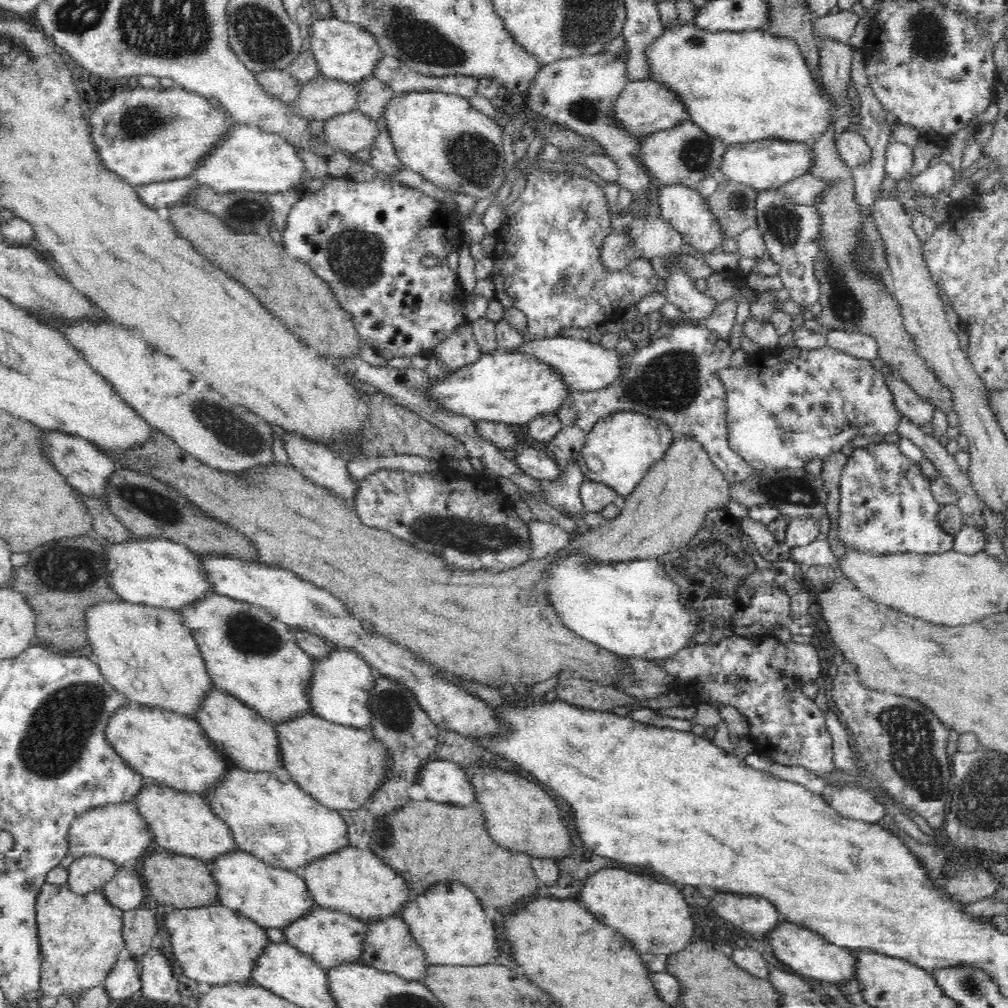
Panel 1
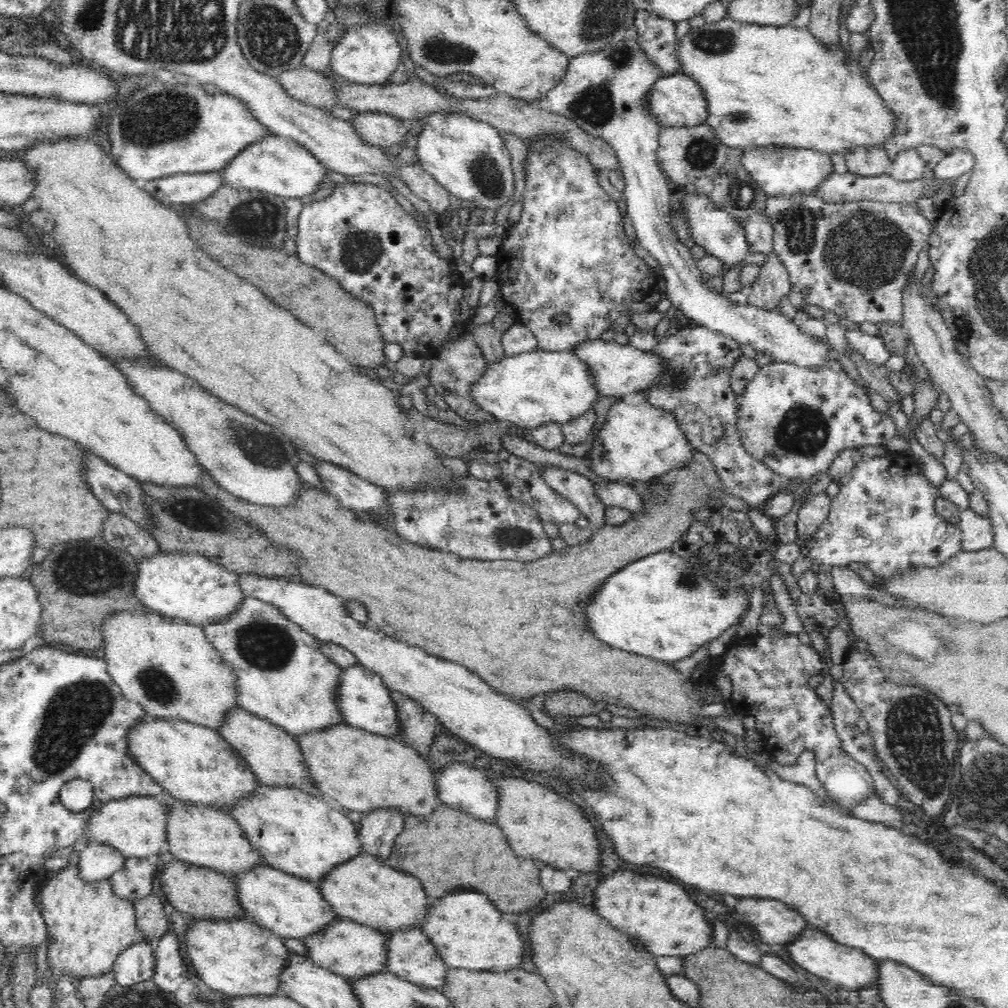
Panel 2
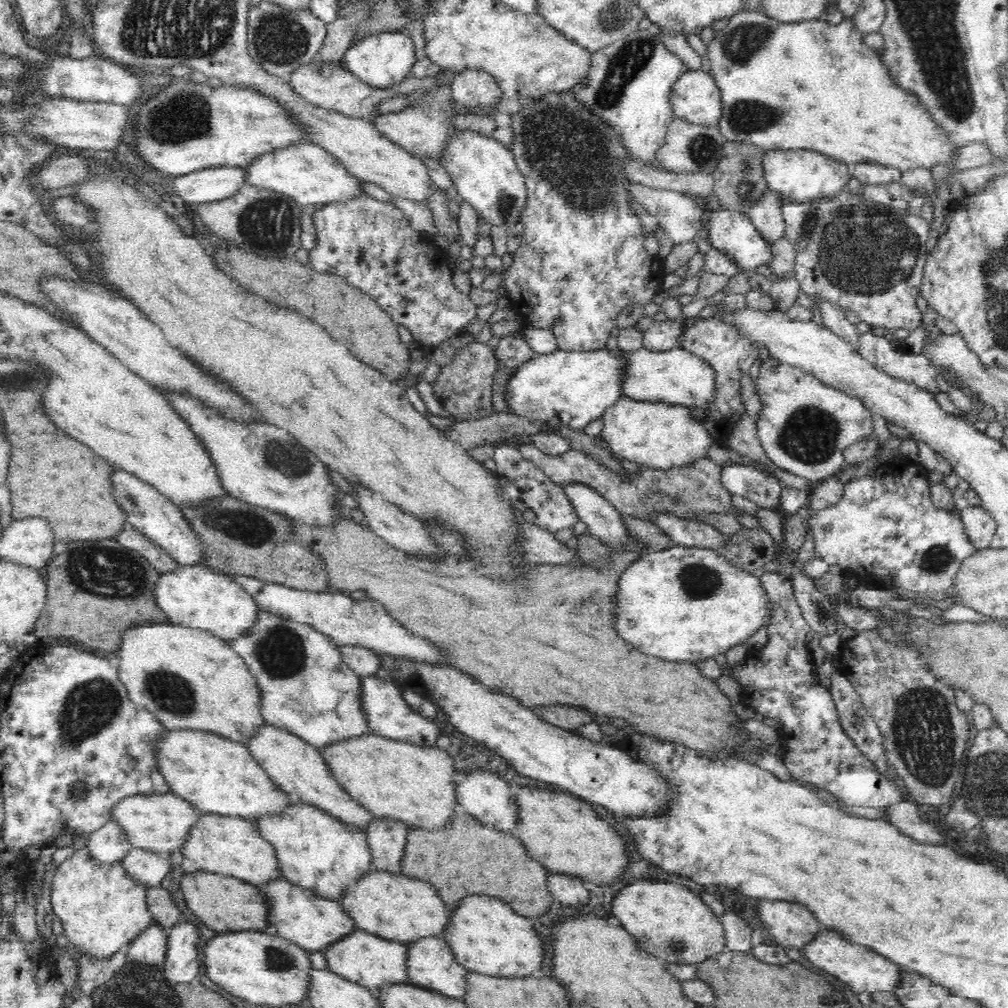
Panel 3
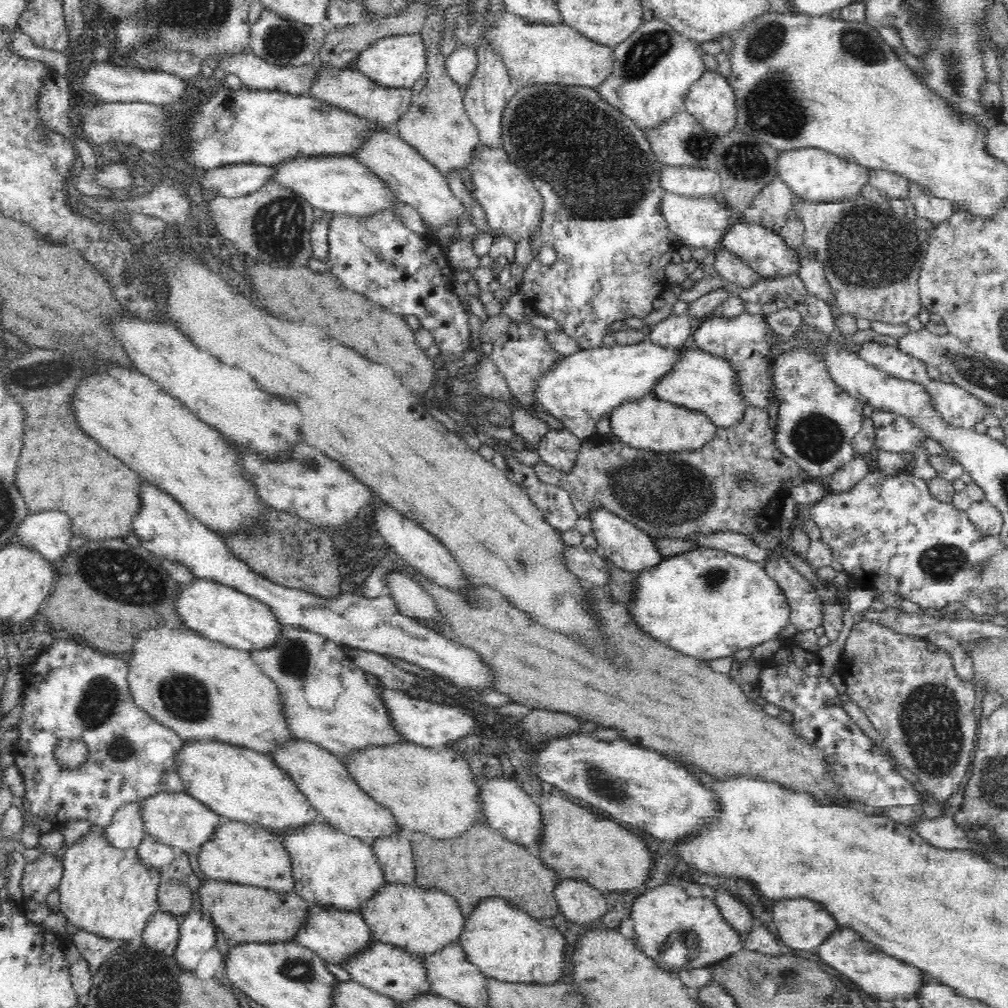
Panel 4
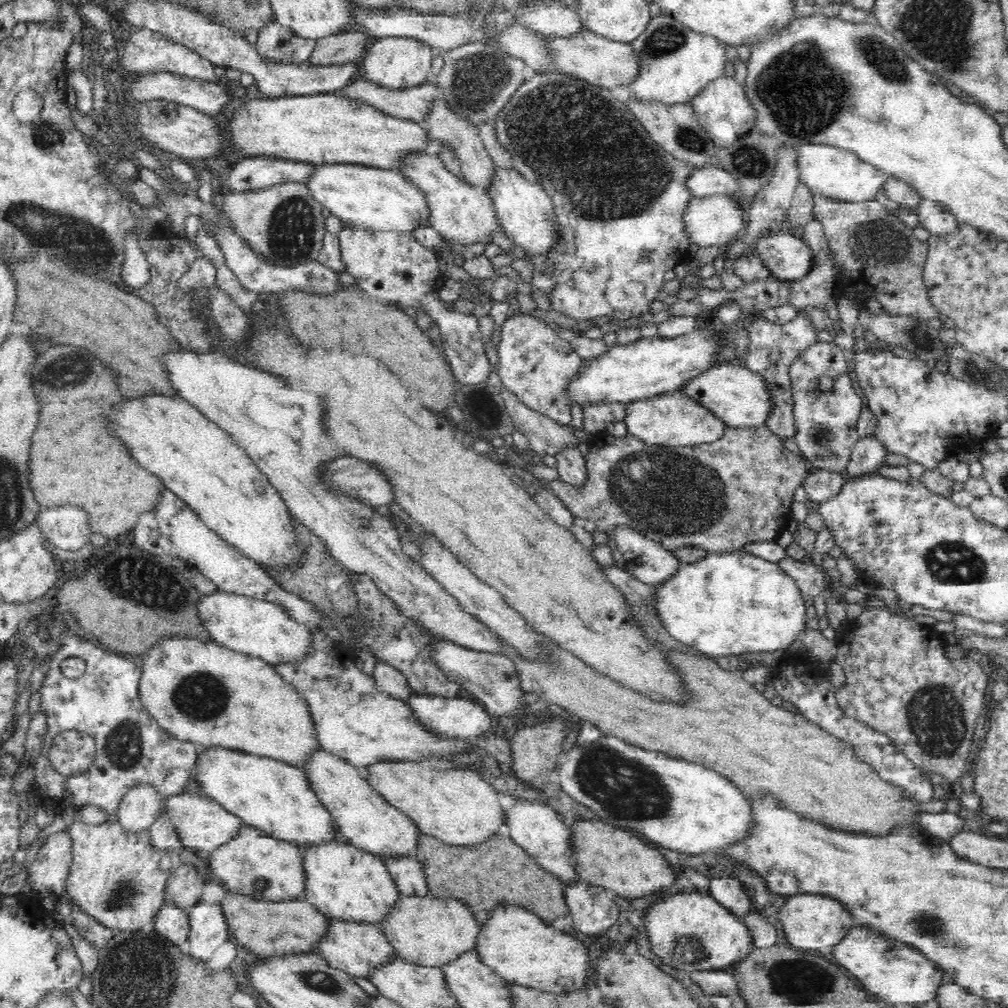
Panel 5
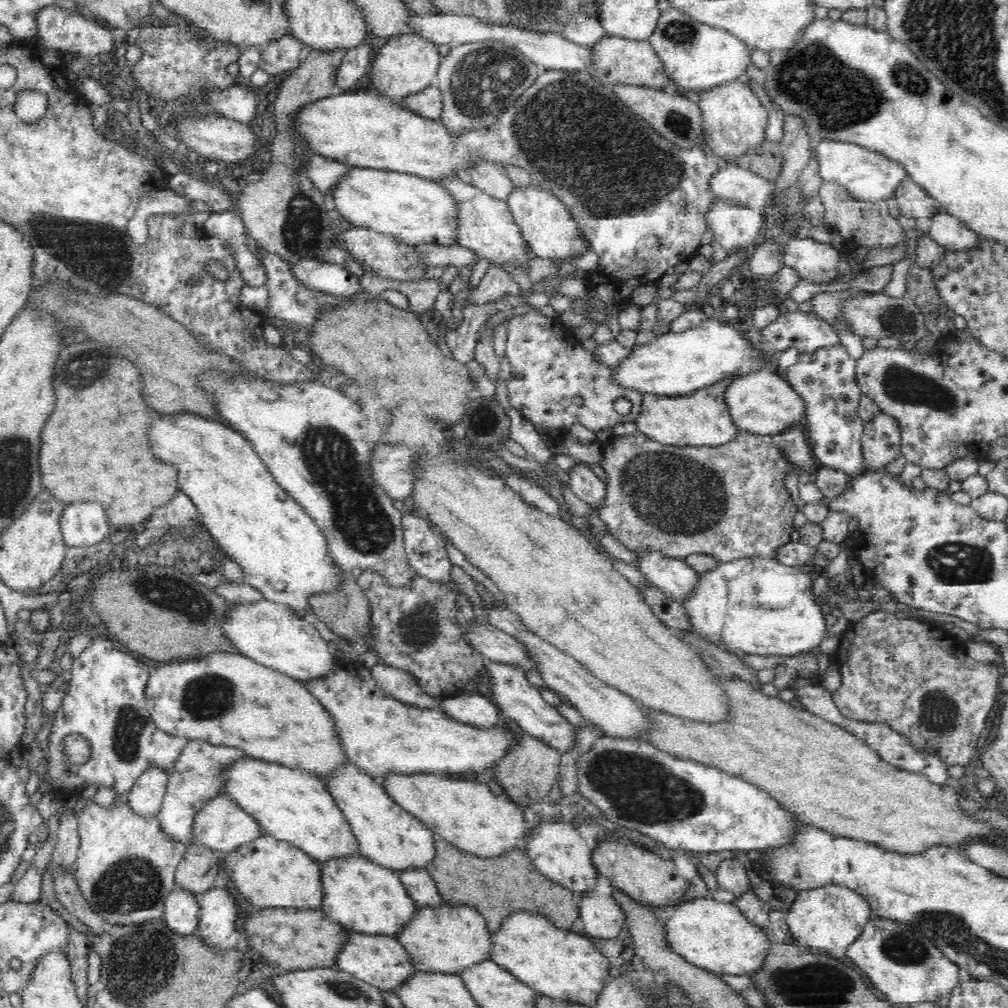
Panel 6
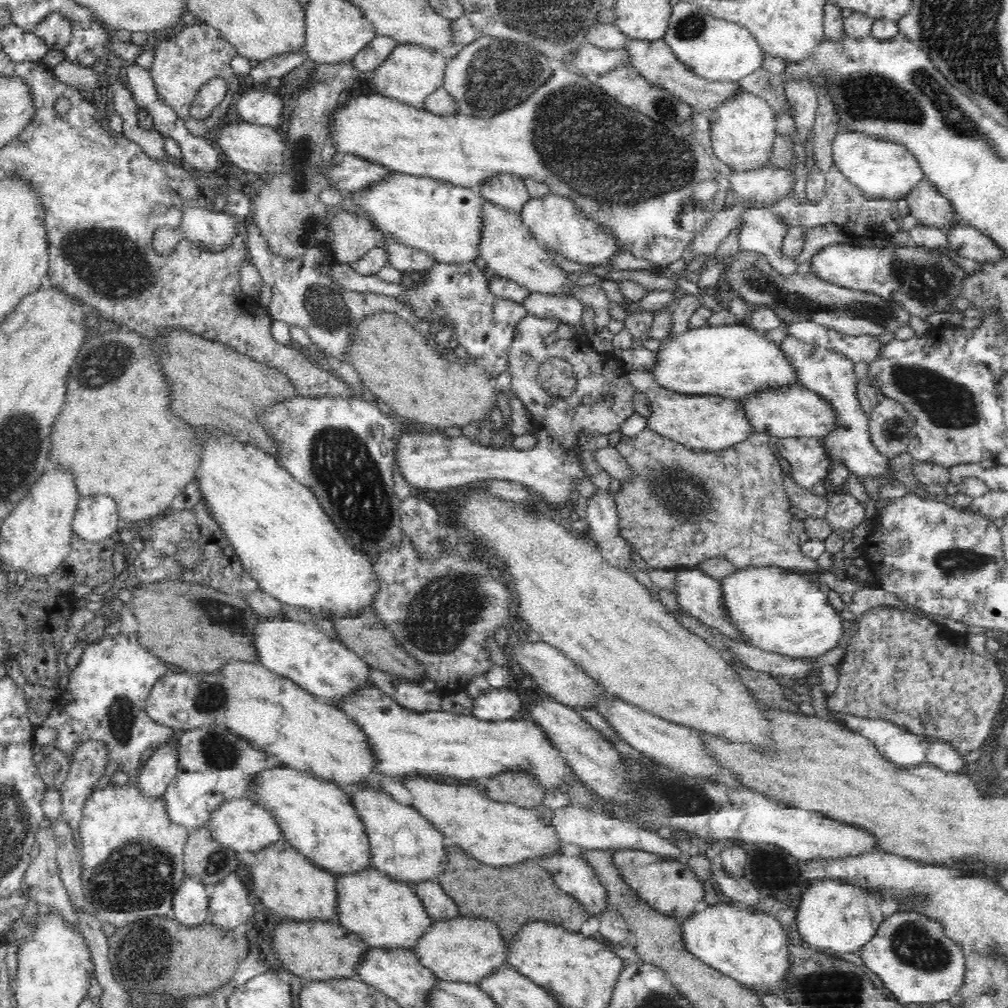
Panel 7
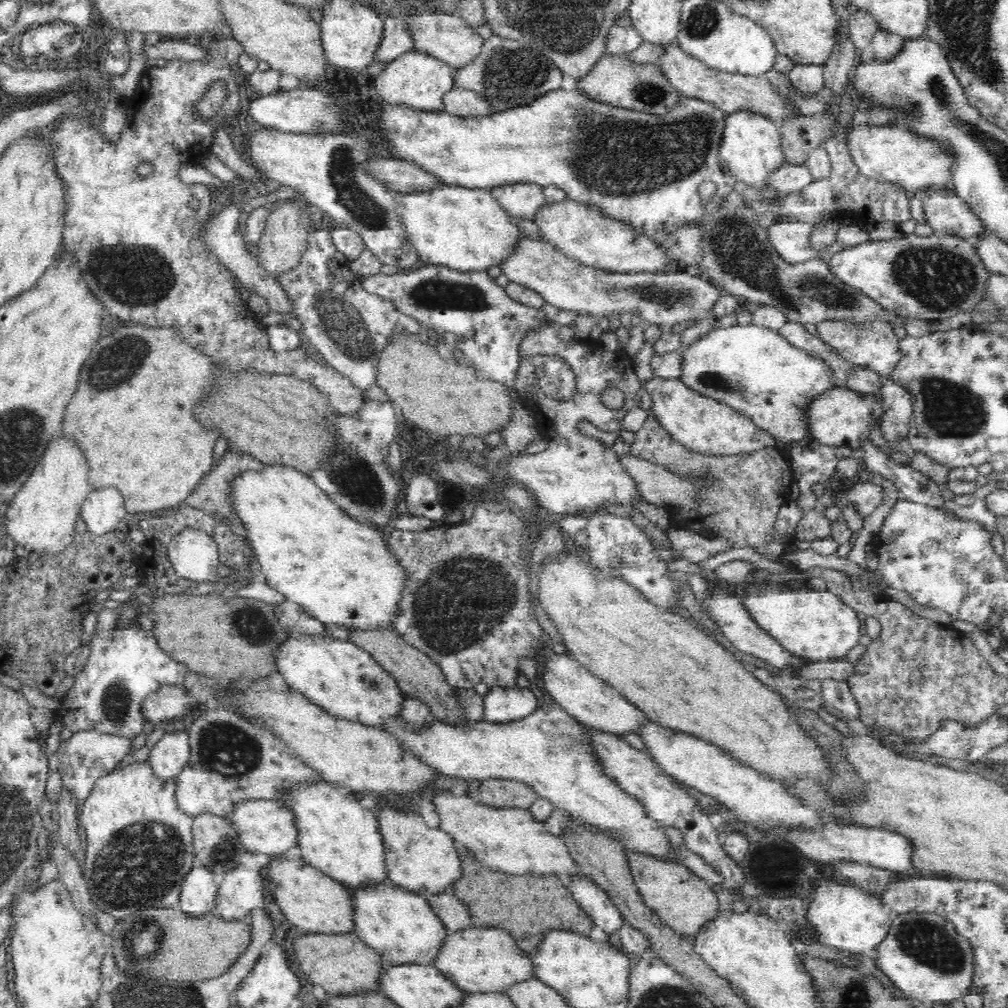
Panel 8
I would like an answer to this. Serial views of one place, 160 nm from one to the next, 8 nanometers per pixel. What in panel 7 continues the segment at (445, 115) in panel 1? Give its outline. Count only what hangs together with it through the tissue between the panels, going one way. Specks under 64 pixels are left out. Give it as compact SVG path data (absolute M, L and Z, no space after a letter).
M556 193L546 194L544 198L531 197L522 210L521 218L546 250L554 250L574 263L610 266L612 260L620 254L625 254L626 247L629 247L622 244L614 234L608 233L598 221L584 215L575 202Z

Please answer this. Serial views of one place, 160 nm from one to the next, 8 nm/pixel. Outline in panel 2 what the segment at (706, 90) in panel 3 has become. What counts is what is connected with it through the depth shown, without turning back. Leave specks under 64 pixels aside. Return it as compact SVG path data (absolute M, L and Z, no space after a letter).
M684 72L665 75L658 80L648 99L663 127L705 124L711 116L700 83Z

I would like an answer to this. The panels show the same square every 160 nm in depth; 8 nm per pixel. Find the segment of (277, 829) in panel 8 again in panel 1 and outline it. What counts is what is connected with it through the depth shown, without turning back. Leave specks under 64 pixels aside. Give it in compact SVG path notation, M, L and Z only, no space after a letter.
M136 801L103 804L87 810L72 822L70 831L72 831L72 848L69 848L69 851L76 858L92 854L106 857L117 865L122 865L128 860L145 857L152 849L157 848L154 833L146 817L140 813Z

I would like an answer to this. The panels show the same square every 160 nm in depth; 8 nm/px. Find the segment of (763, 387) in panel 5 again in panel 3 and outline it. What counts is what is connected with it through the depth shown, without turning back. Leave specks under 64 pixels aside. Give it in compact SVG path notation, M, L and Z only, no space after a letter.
M681 346L652 352L646 347L628 353L628 376L624 376L624 396L706 411L716 402L716 369L696 353Z

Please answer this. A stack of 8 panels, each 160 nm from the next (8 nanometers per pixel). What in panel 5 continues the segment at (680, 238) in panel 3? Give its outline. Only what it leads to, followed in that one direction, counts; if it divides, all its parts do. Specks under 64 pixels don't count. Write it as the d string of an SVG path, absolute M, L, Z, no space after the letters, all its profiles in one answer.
M729 196L693 197L688 204L684 221L690 242L700 247L717 246L724 250L726 245L746 227L746 205L738 204Z

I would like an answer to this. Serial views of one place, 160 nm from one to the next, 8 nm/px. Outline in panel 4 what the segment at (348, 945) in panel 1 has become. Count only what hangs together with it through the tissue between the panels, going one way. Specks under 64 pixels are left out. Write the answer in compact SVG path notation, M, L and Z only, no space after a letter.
M374 942L364 953L355 956L344 969L350 975L351 980L371 988L373 992L378 992L398 1004L412 1003L432 994L425 962L392 944Z

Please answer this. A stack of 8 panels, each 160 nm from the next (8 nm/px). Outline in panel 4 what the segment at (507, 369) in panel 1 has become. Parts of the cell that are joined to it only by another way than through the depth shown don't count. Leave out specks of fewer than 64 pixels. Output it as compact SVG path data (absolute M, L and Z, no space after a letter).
M648 339L631 345L619 345L600 348L584 349L570 356L564 356L560 364L556 364L550 372L544 374L542 380L538 380L538 401L546 407L546 412L558 419L564 428L572 431L582 442L593 438L597 433L597 422L613 408L623 404L642 400L644 396L654 393L654 390L662 378L666 378L676 364L684 356L684 346L670 347L660 345Z

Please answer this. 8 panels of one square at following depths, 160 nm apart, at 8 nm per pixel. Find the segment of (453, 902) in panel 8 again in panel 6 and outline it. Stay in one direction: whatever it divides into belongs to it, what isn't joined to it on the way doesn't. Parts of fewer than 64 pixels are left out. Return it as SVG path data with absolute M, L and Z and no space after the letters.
M410 868L399 874L402 884L408 889L408 895L414 899L419 908L440 908L446 904L438 892L435 880L426 869Z

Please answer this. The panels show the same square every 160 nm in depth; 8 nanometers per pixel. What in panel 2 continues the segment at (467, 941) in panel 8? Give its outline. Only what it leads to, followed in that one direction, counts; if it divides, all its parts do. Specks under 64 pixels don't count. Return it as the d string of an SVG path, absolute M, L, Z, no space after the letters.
M363 853L324 876L318 888L339 918L364 924L386 936L421 928L434 904L426 898L426 890L416 876L392 870L387 862Z

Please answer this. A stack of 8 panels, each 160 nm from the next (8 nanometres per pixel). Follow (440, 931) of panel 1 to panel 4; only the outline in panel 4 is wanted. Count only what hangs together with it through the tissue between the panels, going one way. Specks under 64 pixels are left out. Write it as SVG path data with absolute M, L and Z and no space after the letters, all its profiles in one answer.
M484 900L480 908L476 908L476 916L466 922L463 936L457 944L467 953L468 961L472 962L486 977L508 983L524 984L556 984L564 982L566 968L566 936L555 927L548 925L537 917L530 916L524 910L512 908L504 900Z

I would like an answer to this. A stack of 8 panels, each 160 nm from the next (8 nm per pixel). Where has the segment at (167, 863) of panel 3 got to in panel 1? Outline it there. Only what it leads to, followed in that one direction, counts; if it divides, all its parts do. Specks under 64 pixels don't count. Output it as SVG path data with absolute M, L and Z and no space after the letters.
M122 866L103 886L102 890L112 905L125 911L138 908L149 902L144 895L142 874L134 866L131 868Z

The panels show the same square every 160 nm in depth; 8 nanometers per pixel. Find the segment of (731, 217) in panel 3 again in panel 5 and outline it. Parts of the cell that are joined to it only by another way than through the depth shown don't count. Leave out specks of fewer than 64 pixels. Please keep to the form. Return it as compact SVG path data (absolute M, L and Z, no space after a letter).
M789 232L763 233L751 249L756 250L770 269L772 276L781 281L804 278L814 267L815 252L803 238Z

